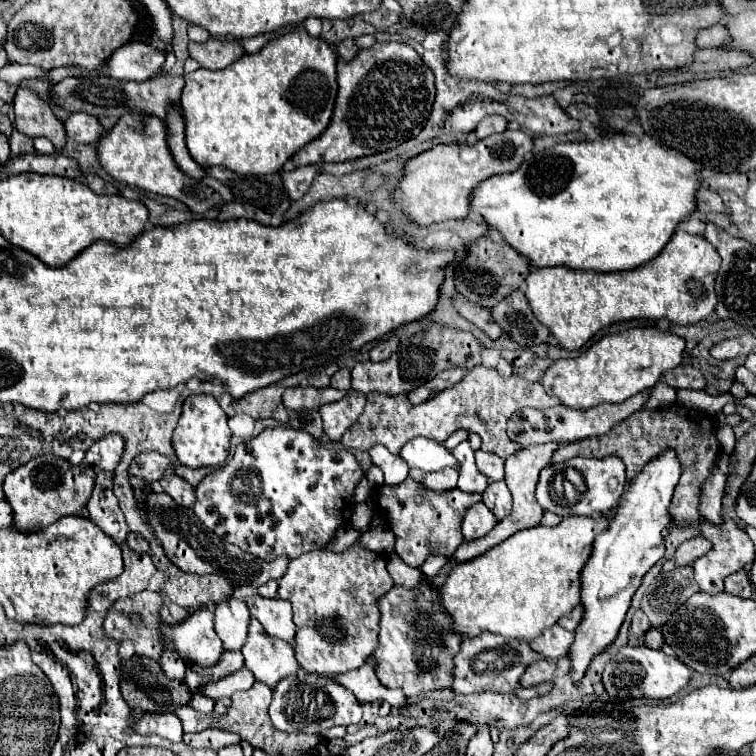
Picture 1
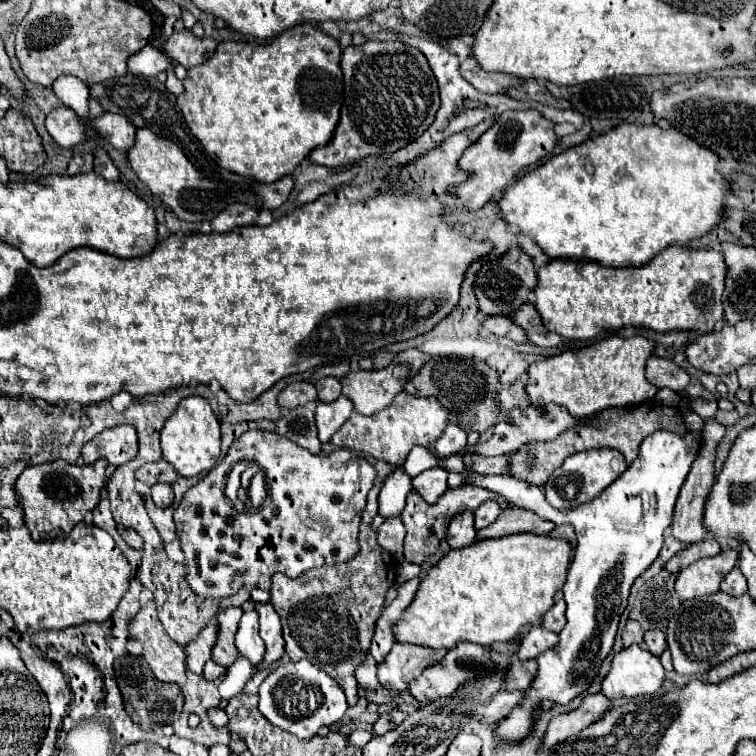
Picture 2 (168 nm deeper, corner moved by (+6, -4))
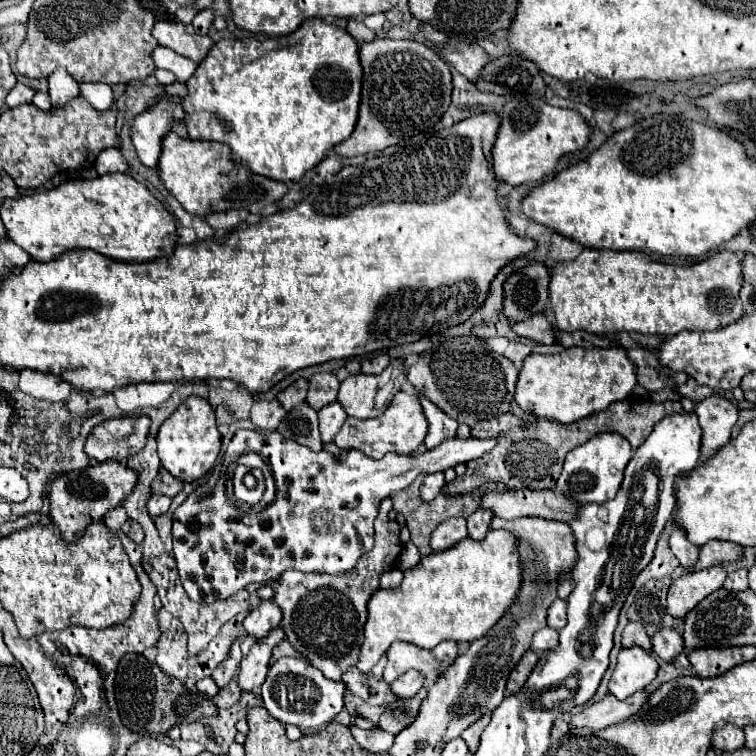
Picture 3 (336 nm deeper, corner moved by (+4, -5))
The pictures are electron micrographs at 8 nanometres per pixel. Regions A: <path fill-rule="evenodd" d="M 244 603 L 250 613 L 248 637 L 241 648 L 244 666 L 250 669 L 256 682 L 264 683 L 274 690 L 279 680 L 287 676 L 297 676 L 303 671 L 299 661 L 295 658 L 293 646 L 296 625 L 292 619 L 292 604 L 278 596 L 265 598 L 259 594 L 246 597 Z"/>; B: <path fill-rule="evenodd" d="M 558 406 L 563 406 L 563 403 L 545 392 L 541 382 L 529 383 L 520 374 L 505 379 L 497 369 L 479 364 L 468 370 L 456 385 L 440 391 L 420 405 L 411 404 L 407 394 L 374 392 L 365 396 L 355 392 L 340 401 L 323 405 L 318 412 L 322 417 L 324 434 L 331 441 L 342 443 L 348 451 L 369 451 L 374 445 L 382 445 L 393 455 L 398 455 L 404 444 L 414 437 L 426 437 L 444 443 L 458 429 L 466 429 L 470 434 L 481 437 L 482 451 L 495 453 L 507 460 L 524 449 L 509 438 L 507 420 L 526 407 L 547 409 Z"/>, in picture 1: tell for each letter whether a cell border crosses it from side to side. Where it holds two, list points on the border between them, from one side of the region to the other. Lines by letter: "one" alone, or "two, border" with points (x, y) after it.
A: two, border (250, 618), (255, 618), (268, 634), (292, 644)
B: two, border (366, 396), (362, 412), (342, 435), (340, 442)

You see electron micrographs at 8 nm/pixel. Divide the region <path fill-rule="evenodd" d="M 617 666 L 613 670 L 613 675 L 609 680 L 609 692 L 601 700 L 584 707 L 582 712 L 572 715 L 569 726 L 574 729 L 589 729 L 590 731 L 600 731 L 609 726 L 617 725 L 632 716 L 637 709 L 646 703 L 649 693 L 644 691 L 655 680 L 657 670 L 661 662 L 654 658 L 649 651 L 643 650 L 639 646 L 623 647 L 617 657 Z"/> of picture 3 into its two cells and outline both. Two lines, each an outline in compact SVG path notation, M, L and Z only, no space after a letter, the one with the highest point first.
M639 646L623 647L617 657L617 666L609 680L609 692L625 701L635 692L644 691L655 680L661 662Z
M646 691L635 692L625 701L608 693L601 700L584 707L582 712L572 715L569 726L574 729L600 731L609 726L617 725L632 716L637 709L646 703L650 694Z

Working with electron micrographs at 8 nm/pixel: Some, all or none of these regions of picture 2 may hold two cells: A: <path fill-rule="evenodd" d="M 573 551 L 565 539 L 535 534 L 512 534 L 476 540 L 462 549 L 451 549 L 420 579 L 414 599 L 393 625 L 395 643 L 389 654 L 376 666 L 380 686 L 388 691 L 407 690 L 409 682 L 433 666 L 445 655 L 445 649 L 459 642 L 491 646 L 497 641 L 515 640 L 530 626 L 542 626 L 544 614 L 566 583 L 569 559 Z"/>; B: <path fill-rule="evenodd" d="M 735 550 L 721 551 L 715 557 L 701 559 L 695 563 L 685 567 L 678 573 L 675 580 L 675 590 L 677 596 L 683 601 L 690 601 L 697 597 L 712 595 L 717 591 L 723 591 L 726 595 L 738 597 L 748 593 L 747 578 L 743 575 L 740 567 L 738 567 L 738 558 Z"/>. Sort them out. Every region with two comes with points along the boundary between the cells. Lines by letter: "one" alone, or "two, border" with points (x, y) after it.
A: two, border (396, 642), (420, 644), (431, 648), (445, 648)
B: two, border (737, 565), (720, 581), (720, 590)

